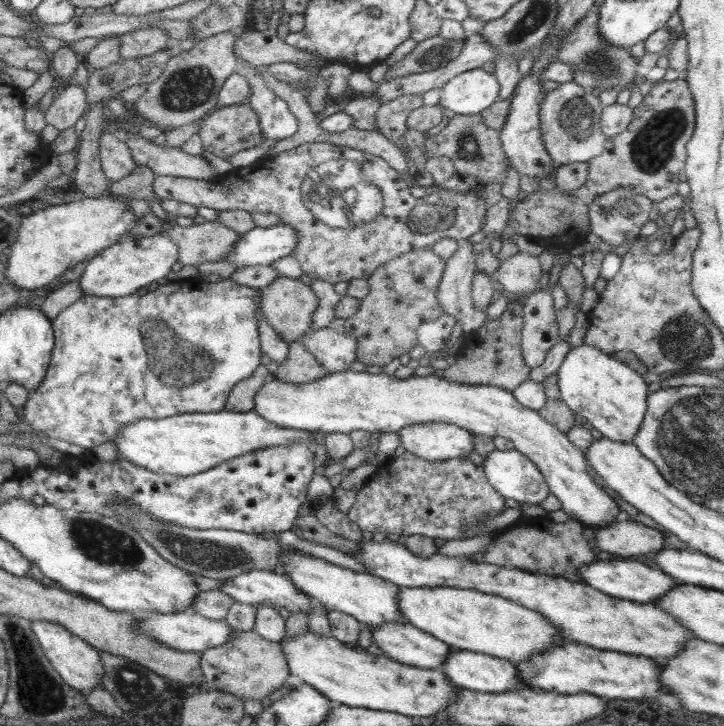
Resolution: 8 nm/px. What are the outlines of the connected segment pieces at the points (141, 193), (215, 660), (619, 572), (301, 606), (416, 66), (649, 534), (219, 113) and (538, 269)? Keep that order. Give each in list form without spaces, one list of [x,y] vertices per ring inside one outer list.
[[[140,165],[124,178],[116,182],[109,181],[109,192],[112,195],[128,199],[142,199],[148,203],[156,216],[160,216],[160,212],[164,212],[160,208],[160,204],[154,198],[154,182],[155,174],[147,166]]]
[[[253,629],[233,630],[226,644],[202,651],[200,668],[206,682],[216,684],[216,690],[226,691],[243,700],[260,701],[286,684],[290,673],[281,644],[262,638]]]
[[[600,560],[586,564],[581,568],[583,582],[594,590],[600,590],[612,598],[628,599],[634,602],[655,603],[672,591],[678,582],[658,567],[650,567],[642,562],[622,560]]]
[[[248,570],[234,578],[228,578],[219,590],[229,594],[235,602],[246,603],[254,607],[264,605],[275,609],[286,608],[291,613],[305,612],[310,615],[313,611],[311,598],[302,594],[302,590],[296,590],[297,586],[293,586],[290,581],[286,575],[276,574],[269,570]]]
[[[439,34],[414,44],[408,56],[395,63],[389,63],[384,81],[394,78],[428,72],[444,66],[454,60],[463,49],[467,37],[461,40],[446,40]]]
[[[633,520],[614,521],[606,528],[594,529],[595,546],[604,552],[618,556],[640,556],[655,554],[664,548],[666,536],[659,530]]]
[[[248,102],[216,108],[215,111],[200,120],[199,124],[201,124],[199,136],[203,148],[224,160],[228,160],[235,152],[248,150],[266,140],[261,133],[258,115],[254,113],[254,109]]]
[[[519,251],[499,262],[496,271],[498,288],[507,294],[530,294],[535,291],[544,274],[539,258]]]

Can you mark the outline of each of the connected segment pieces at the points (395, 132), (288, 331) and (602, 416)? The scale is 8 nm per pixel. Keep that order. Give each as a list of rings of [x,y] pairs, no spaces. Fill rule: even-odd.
[[[402,94],[386,104],[381,104],[380,110],[376,112],[376,129],[405,152],[407,146],[403,136],[407,131],[408,116],[422,105],[422,94]]]
[[[279,276],[268,286],[262,289],[261,308],[266,322],[284,340],[290,344],[297,341],[310,328],[314,311],[318,309],[319,300],[311,289],[299,281],[298,278],[292,279]]]
[[[584,345],[569,350],[558,372],[560,400],[578,416],[582,416],[604,438],[614,442],[632,443],[647,411],[650,394],[645,378],[614,356],[598,348]]]

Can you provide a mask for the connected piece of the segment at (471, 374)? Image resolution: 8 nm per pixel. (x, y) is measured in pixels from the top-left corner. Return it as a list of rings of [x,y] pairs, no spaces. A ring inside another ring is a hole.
[[[510,300],[506,310],[504,310],[504,313],[499,319],[495,321],[488,320],[486,324],[480,328],[480,330],[482,330],[482,334],[476,334],[478,330],[465,334],[465,337],[461,341],[464,346],[464,350],[459,349],[455,354],[456,362],[445,370],[444,374],[442,374],[443,379],[448,382],[458,382],[470,386],[489,385],[496,386],[510,392],[514,391],[522,382],[529,380],[530,372],[532,370],[524,362],[522,357],[521,340],[523,326],[523,301],[515,302],[514,300]]]

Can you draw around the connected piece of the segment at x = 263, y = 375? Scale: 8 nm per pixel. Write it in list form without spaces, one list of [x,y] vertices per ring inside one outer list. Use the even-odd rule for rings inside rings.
[[[260,364],[251,378],[238,382],[228,393],[225,400],[225,410],[235,413],[252,410],[255,405],[255,394],[262,389],[268,379],[270,379],[270,375],[267,368]]]

